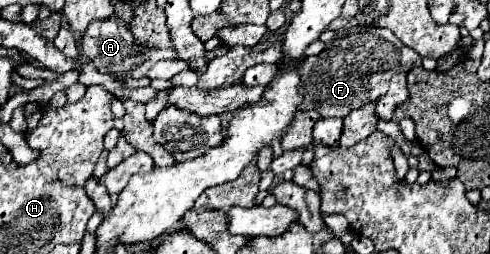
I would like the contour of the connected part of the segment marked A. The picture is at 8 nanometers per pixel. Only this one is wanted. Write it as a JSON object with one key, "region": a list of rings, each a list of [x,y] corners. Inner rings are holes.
{"region":[[[111,16],[111,18],[97,18],[89,24],[89,28],[83,32],[83,38],[81,38],[81,52],[85,58],[89,58],[97,70],[101,72],[109,72],[111,76],[119,78],[119,80],[127,80],[127,78],[143,78],[147,76],[147,70],[161,58],[171,58],[175,60],[177,54],[175,50],[149,50],[145,46],[137,46],[133,42],[133,36],[129,34],[127,26]]]}

